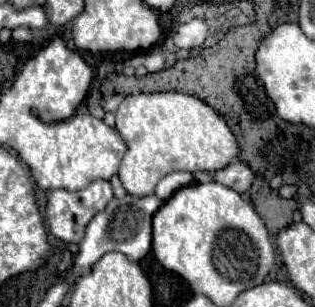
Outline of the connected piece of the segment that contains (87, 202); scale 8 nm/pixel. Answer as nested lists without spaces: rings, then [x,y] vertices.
[[[93,180],[79,192],[53,190],[47,200],[47,224],[55,238],[79,244],[87,222],[113,198],[107,180]]]

